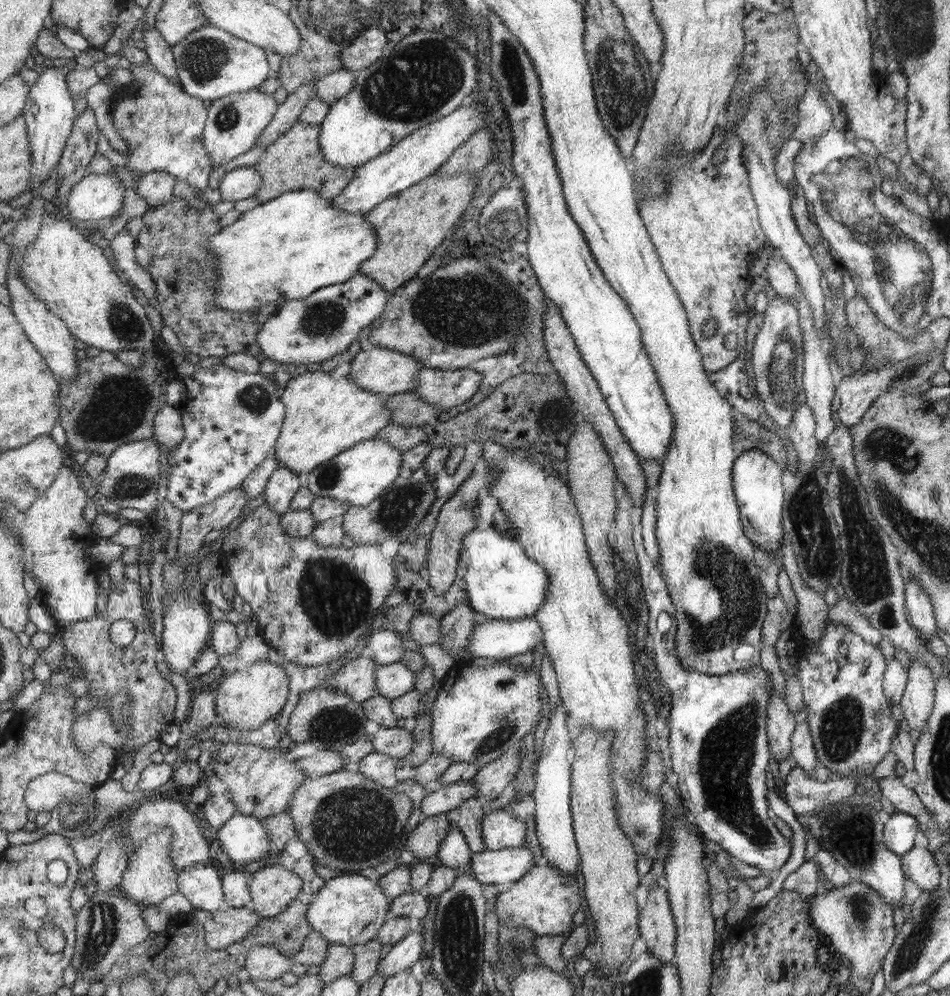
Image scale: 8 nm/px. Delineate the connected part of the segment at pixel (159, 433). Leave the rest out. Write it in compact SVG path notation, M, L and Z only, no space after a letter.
M166 405L158 411L154 419L154 436L160 443L172 450L184 438L184 429L180 409L175 405Z

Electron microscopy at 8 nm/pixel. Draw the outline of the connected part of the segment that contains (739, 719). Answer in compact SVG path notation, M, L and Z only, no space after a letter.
M638 544L638 556L642 556L642 564L639 564L640 573L639 582L644 592L644 600L646 600L646 606L648 607L648 623L647 627L650 636L652 636L652 658L655 662L655 668L660 676L665 688L670 690L670 698L672 701L672 710L670 711L668 728L670 728L670 740L668 749L670 750L670 773L673 775L673 782L676 785L678 793L682 798L686 809L693 816L693 822L707 836L709 840L717 842L724 850L736 859L736 861L744 862L748 865L752 865L761 870L762 875L776 875L784 864L791 856L791 843L790 839L782 836L780 831L774 826L771 818L768 818L768 800L766 800L766 766L768 766L768 740L766 738L766 720L769 719L768 704L770 693L774 691L772 681L770 677L759 664L750 665L746 670L737 672L736 674L728 674L722 676L708 676L706 673L695 671L694 669L686 668L681 664L681 660L677 656L677 620L676 620L676 607L674 606L671 594L668 592L666 579L664 578L660 567L656 566L651 558L644 554L642 546Z

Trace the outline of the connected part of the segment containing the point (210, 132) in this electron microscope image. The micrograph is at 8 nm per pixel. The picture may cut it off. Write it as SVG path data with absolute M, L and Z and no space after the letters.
M259 89L226 95L212 101L202 135L205 149L210 155L212 170L254 148L265 128L272 122L277 108L278 104L273 95L262 93Z

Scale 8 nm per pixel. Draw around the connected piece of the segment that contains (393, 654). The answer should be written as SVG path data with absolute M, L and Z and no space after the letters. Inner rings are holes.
M394 629L373 630L368 637L365 648L378 665L389 665L399 661L403 652L408 649L402 647L402 635Z

